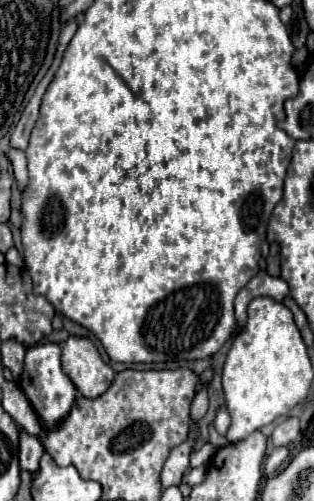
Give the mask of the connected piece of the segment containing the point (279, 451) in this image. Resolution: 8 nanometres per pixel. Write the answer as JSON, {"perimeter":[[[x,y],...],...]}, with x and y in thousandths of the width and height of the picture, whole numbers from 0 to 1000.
{"perimeter":[[[879,892],[879,896],[860,904],[860,912],[847,916],[847,924],[841,924],[847,948],[866,952],[911,916],[917,916],[917,896],[911,896],[911,892]]]}

